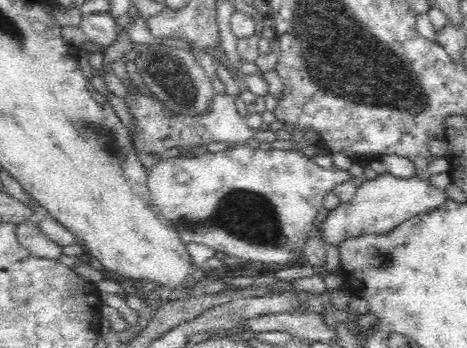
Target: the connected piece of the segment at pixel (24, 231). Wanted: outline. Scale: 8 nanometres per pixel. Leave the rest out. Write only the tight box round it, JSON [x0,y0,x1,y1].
[16,219,62,260]

